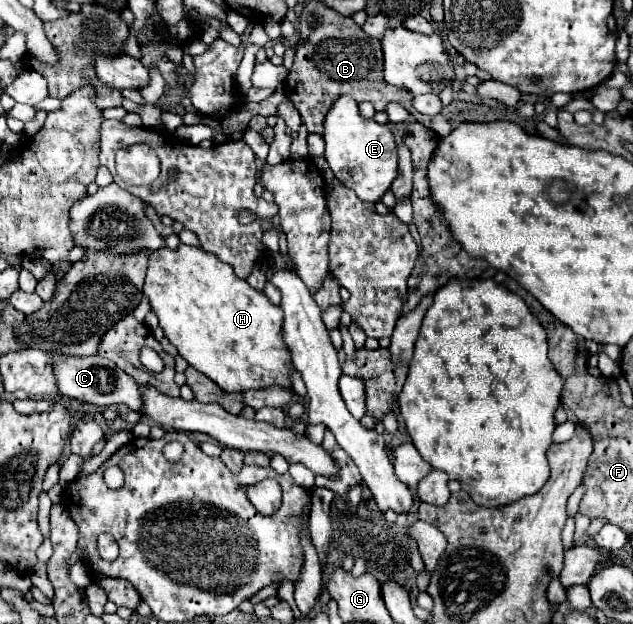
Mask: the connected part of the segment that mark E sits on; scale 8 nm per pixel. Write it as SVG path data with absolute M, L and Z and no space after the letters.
M343 95L337 103L333 103L329 115L325 117L323 139L327 145L325 159L335 177L353 189L361 201L381 201L397 177L397 145L389 127L379 125L373 119L363 119L357 103Z

